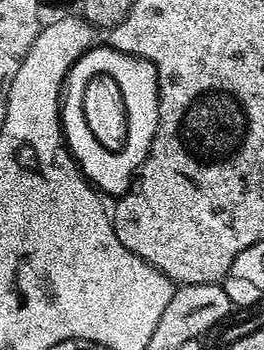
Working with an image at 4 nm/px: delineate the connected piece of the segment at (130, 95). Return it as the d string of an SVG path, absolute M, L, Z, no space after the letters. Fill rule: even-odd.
M108 45L90 47L83 57L79 57L79 61L75 61L65 80L61 125L65 132L66 147L94 188L106 196L124 195L134 182L142 163L145 162L147 153L151 149L151 141L155 137L155 129L159 125L159 81L155 65L151 65L151 61L139 55L128 55ZM104 78L111 86L117 87L117 91L113 87L107 88L106 97L113 99L117 95L122 109L125 110L125 115L121 111L111 112L109 120L101 127L105 135L121 135L125 131L125 144L118 151L104 147L100 137L93 132L93 127L89 124L89 114L93 111L89 90Z

